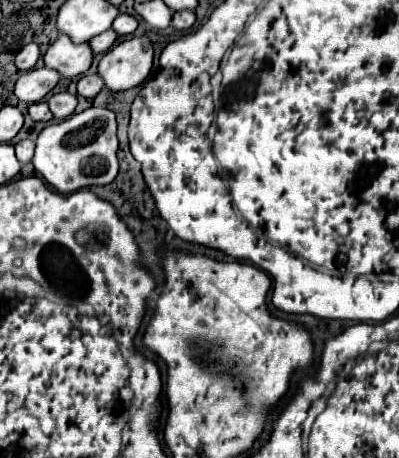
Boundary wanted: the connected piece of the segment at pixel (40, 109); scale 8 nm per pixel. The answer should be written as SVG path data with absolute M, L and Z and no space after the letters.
M44 101L32 103L28 107L28 115L32 117L32 121L52 121L52 113L48 109L48 103L44 103Z

